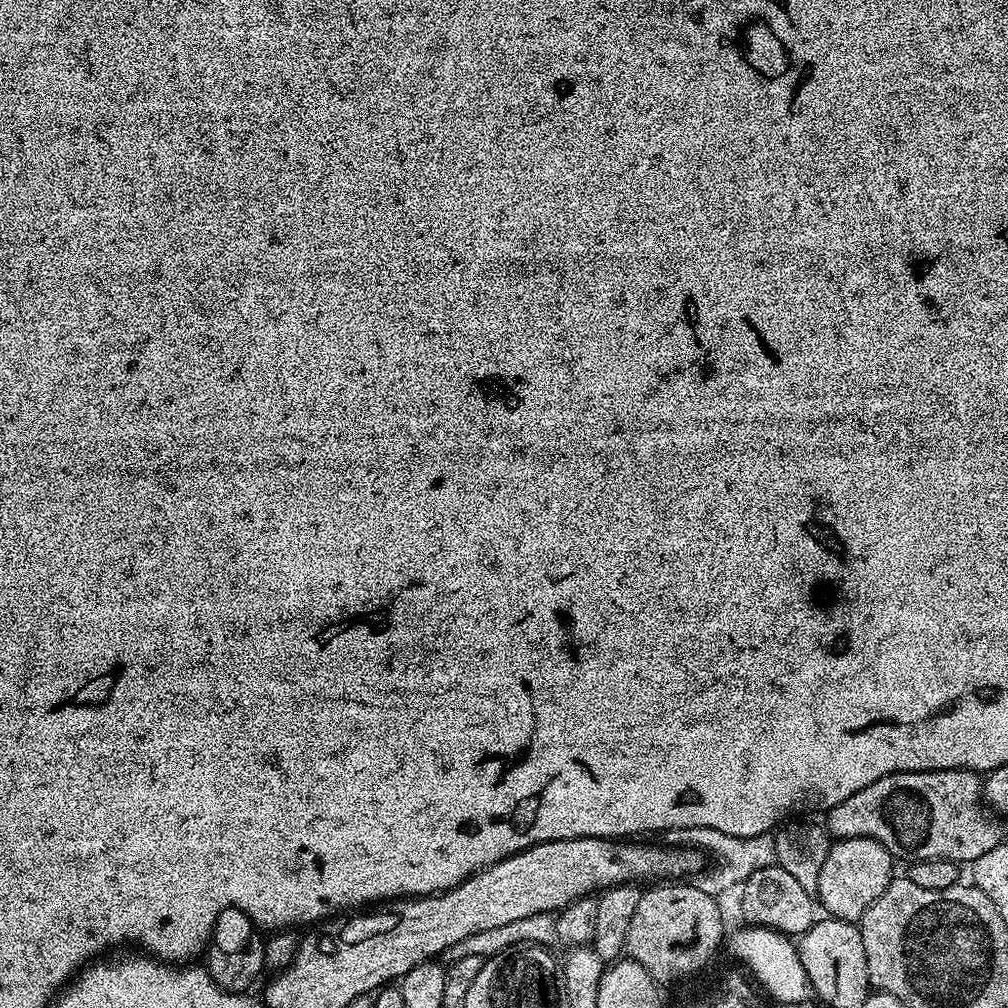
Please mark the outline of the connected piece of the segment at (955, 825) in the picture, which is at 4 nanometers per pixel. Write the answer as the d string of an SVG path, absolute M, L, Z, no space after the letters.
M969 768L937 772L895 772L883 776L878 778L878 782L870 782L870 786L858 790L858 794L850 794L846 802L838 802L838 806L827 809L826 816L826 829L832 838L874 838L882 842L882 846L886 846L886 850L897 861L903 862L955 860L961 866L968 866L1006 840L1005 821L989 810L982 799L981 773L971 772Z

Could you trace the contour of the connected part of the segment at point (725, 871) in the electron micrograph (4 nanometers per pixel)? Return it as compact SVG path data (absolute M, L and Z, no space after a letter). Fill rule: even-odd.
M690 827L673 829L668 838L673 845L698 848L711 859L714 857L716 864L711 864L694 875L692 883L695 888L711 896L721 897L722 893L733 887L741 887L749 876L758 870L768 869L776 864L775 840L771 833L752 835L750 838L738 838L737 836L724 834L720 830L709 827Z

